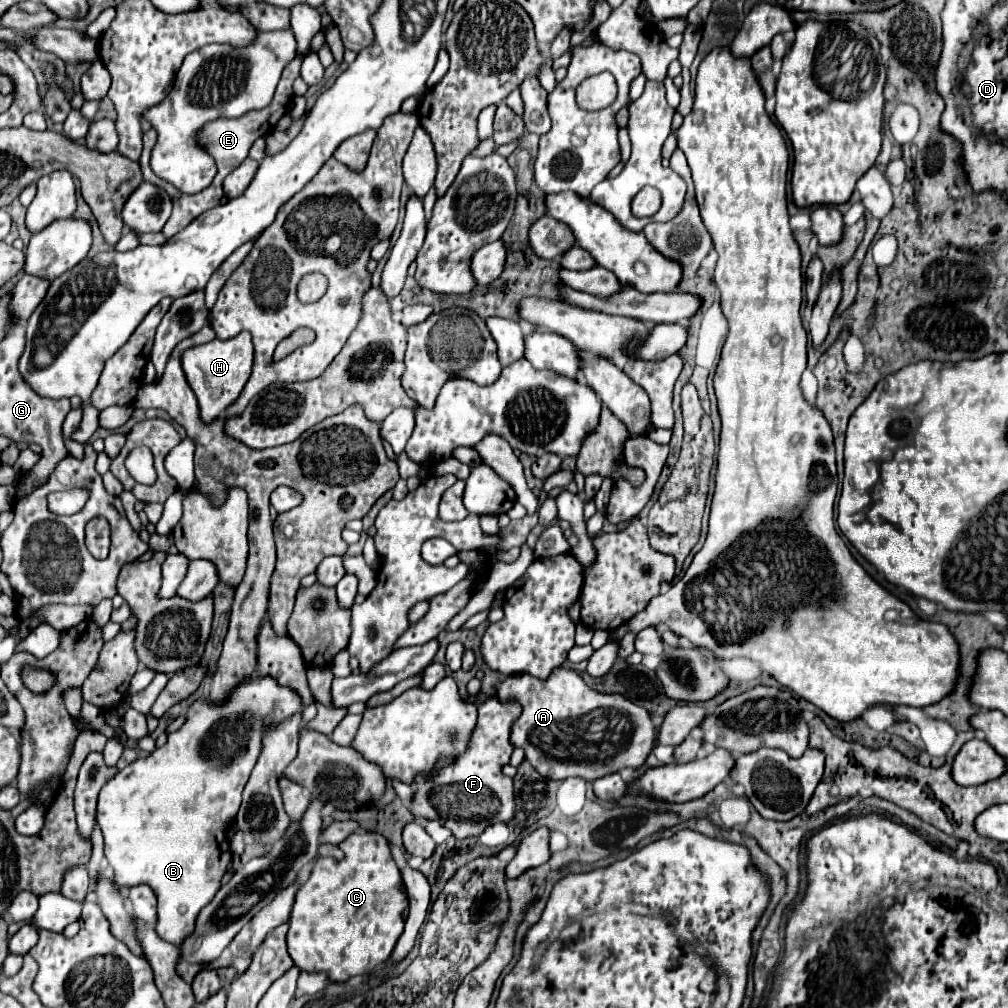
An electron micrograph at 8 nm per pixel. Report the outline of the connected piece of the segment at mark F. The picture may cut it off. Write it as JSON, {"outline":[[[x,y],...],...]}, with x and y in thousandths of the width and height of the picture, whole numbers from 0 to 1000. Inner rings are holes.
{"outline":[[[493,690],[475,698],[475,714],[467,726],[463,744],[457,746],[449,758],[439,760],[434,766],[414,768],[410,772],[412,788],[408,794],[408,808],[412,812],[434,813],[445,821],[451,831],[473,831],[479,823],[491,815],[505,815],[511,812],[511,788],[509,772],[497,764],[505,758],[509,738],[505,734],[509,716],[517,710],[517,698],[513,694],[497,696]]]}

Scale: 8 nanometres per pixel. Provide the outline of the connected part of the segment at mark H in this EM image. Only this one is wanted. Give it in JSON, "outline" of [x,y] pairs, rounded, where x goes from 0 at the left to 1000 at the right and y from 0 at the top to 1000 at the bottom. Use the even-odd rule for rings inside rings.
{"outline":[[[237,329],[227,337],[213,335],[205,341],[184,347],[182,367],[186,371],[188,383],[195,393],[199,417],[203,417],[203,421],[209,421],[211,417],[219,415],[221,409],[237,395],[239,387],[243,385],[249,373],[249,365],[251,365],[251,339],[247,329]]]}

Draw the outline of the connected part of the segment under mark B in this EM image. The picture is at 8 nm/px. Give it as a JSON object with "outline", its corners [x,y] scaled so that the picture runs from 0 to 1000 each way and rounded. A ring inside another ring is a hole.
{"outline":[[[253,671],[243,675],[231,690],[219,702],[211,702],[207,694],[191,696],[186,706],[186,716],[176,724],[168,728],[168,734],[164,740],[156,742],[146,752],[138,752],[132,758],[118,764],[98,786],[98,798],[96,798],[96,815],[100,817],[102,831],[104,831],[104,851],[108,859],[114,863],[112,875],[118,881],[130,881],[136,877],[146,877],[154,889],[156,889],[156,917],[154,925],[178,938],[188,925],[193,921],[195,907],[211,889],[215,887],[215,881],[219,881],[219,871],[225,863],[225,857],[229,855],[229,841],[227,833],[223,833],[223,817],[227,813],[233,813],[235,802],[239,798],[239,786],[243,782],[243,774],[247,774],[247,768],[251,764],[251,758],[255,756],[255,746],[259,742],[259,718],[265,718],[261,710],[273,708],[273,716],[281,714],[281,710],[291,710],[293,706],[301,706],[301,714],[307,716],[314,708],[313,698],[301,700],[299,692],[295,692],[287,683],[279,683],[273,679],[273,675],[267,675],[265,671]],[[228,717],[229,723],[238,721],[245,724],[245,734],[241,732],[239,742],[230,750],[228,758],[223,757],[221,751],[203,751],[199,743],[201,736],[211,730],[211,726],[218,720]]]}

